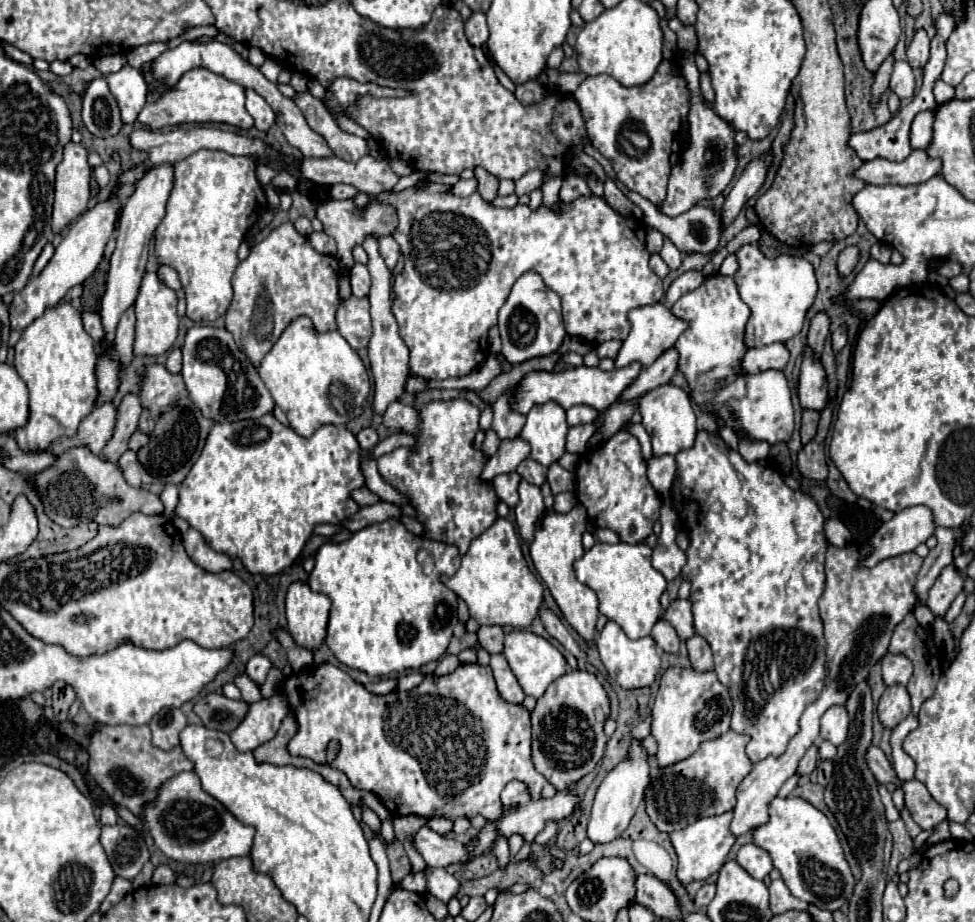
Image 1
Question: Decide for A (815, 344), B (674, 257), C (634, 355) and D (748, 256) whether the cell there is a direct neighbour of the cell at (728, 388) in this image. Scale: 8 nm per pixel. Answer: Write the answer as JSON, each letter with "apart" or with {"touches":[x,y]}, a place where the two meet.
{"A":"apart","B":"apart","C":{"touches":[683,319]},"D":{"touches":[747,307]}}

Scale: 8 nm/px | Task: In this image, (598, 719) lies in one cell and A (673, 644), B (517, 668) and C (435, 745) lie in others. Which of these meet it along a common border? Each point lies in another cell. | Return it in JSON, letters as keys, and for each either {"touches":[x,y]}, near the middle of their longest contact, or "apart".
{"A":"apart","B":{"touches":[551,683]},"C":{"touches":[532,757]}}

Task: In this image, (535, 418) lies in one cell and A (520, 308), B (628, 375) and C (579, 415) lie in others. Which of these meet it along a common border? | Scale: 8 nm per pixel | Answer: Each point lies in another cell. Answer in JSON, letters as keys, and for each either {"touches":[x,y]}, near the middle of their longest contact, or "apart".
{"A":"apart","B":{"touches":[547,402]},"C":{"touches":[566,419]}}

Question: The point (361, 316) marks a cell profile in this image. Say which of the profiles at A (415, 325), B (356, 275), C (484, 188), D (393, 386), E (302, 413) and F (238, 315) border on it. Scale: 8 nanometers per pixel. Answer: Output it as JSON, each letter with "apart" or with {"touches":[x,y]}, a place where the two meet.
{"A":"apart","B":{"touches":[359,297]},"C":"apart","D":{"touches":[370,320]},"E":{"touches":[346,340]},"F":{"touches":[334,314]}}

